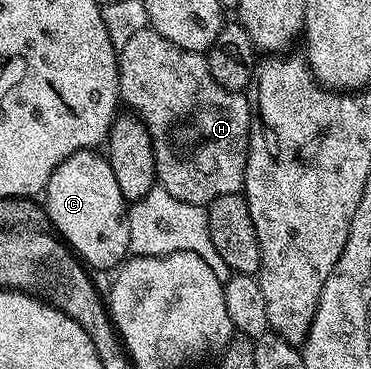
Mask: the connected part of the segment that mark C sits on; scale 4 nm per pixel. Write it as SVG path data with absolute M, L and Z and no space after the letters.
M82 149L69 155L69 159L53 171L45 190L46 197L47 217L54 232L92 270L114 270L128 256L128 206L121 195L121 187L117 187L117 175L113 175L113 167L102 152Z

